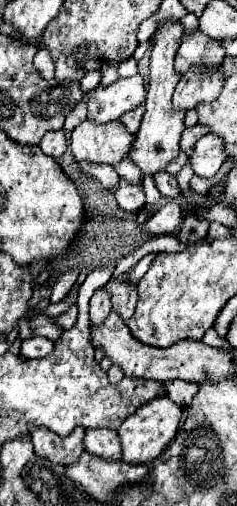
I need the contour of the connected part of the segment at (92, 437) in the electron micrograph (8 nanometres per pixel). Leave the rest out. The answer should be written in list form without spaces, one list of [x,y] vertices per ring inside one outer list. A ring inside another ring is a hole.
[[[87,428],[83,444],[85,444],[85,450],[89,450],[91,454],[97,454],[101,458],[121,460],[121,444],[117,442],[117,432],[115,430]]]

